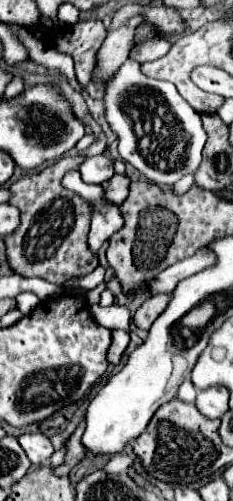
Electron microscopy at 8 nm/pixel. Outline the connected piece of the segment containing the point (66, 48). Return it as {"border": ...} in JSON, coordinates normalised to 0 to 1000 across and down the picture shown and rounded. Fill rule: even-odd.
{"border":[[[373,36],[330,40],[322,48],[253,48],[202,56],[185,64],[185,76],[227,88],[253,104],[279,104],[322,124],[322,148],[348,172],[373,172],[391,164],[391,144],[408,132],[408,108],[459,72],[451,52],[425,36]]]}

